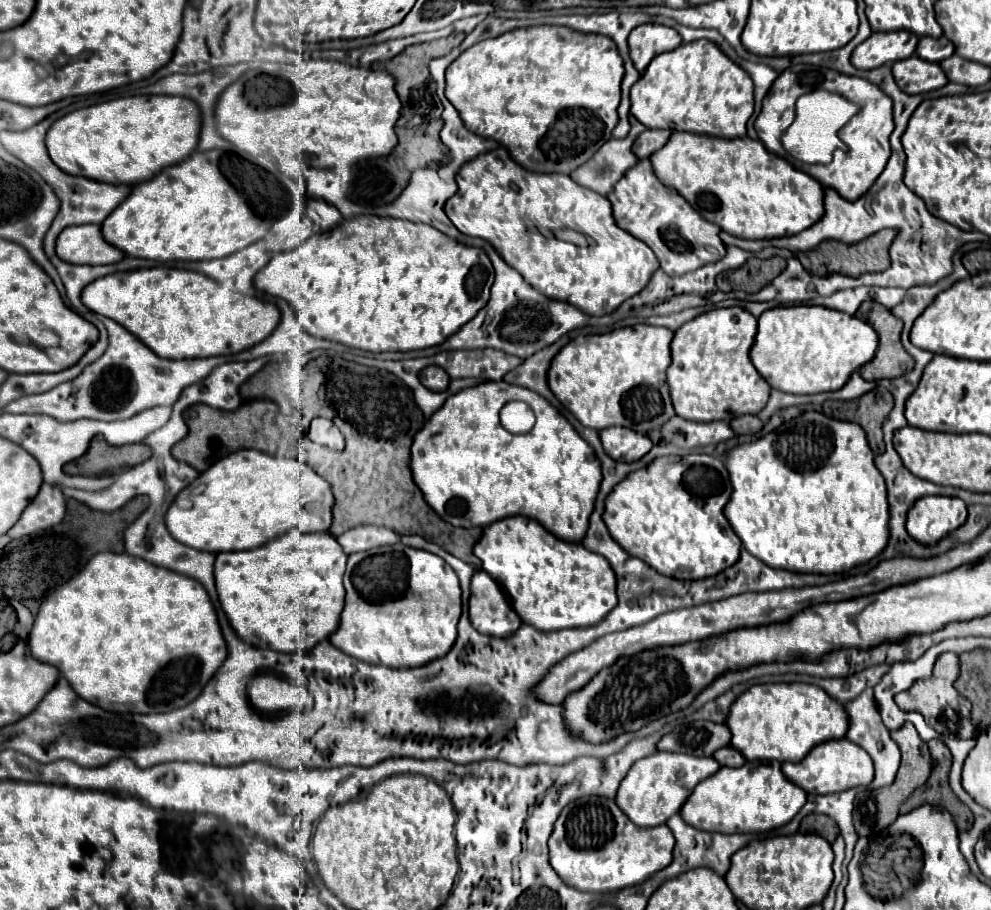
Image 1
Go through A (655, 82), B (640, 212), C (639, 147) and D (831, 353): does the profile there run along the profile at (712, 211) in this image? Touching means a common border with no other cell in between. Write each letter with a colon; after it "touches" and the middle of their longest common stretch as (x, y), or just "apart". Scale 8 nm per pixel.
A: touches (708, 134)
B: touches (683, 196)
C: touches (664, 145)
D: apart

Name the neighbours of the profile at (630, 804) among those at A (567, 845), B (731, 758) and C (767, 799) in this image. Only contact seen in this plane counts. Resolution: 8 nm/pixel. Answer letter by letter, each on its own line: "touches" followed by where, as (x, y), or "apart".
A: touches (632, 821)
B: touches (717, 761)
C: touches (695, 787)

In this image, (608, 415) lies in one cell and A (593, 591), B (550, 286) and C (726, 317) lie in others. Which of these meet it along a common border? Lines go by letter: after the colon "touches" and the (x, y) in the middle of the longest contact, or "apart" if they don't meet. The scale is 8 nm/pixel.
A: apart
B: apart
C: touches (665, 375)

